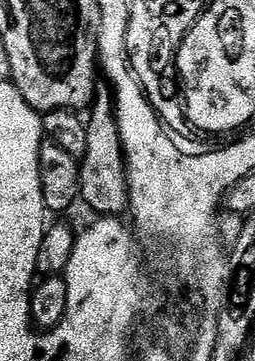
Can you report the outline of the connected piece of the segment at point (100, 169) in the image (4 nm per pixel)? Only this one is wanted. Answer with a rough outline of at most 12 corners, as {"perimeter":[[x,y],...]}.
{"perimeter":[[109,86],[86,119],[81,202],[99,216],[129,208],[126,150]]}

